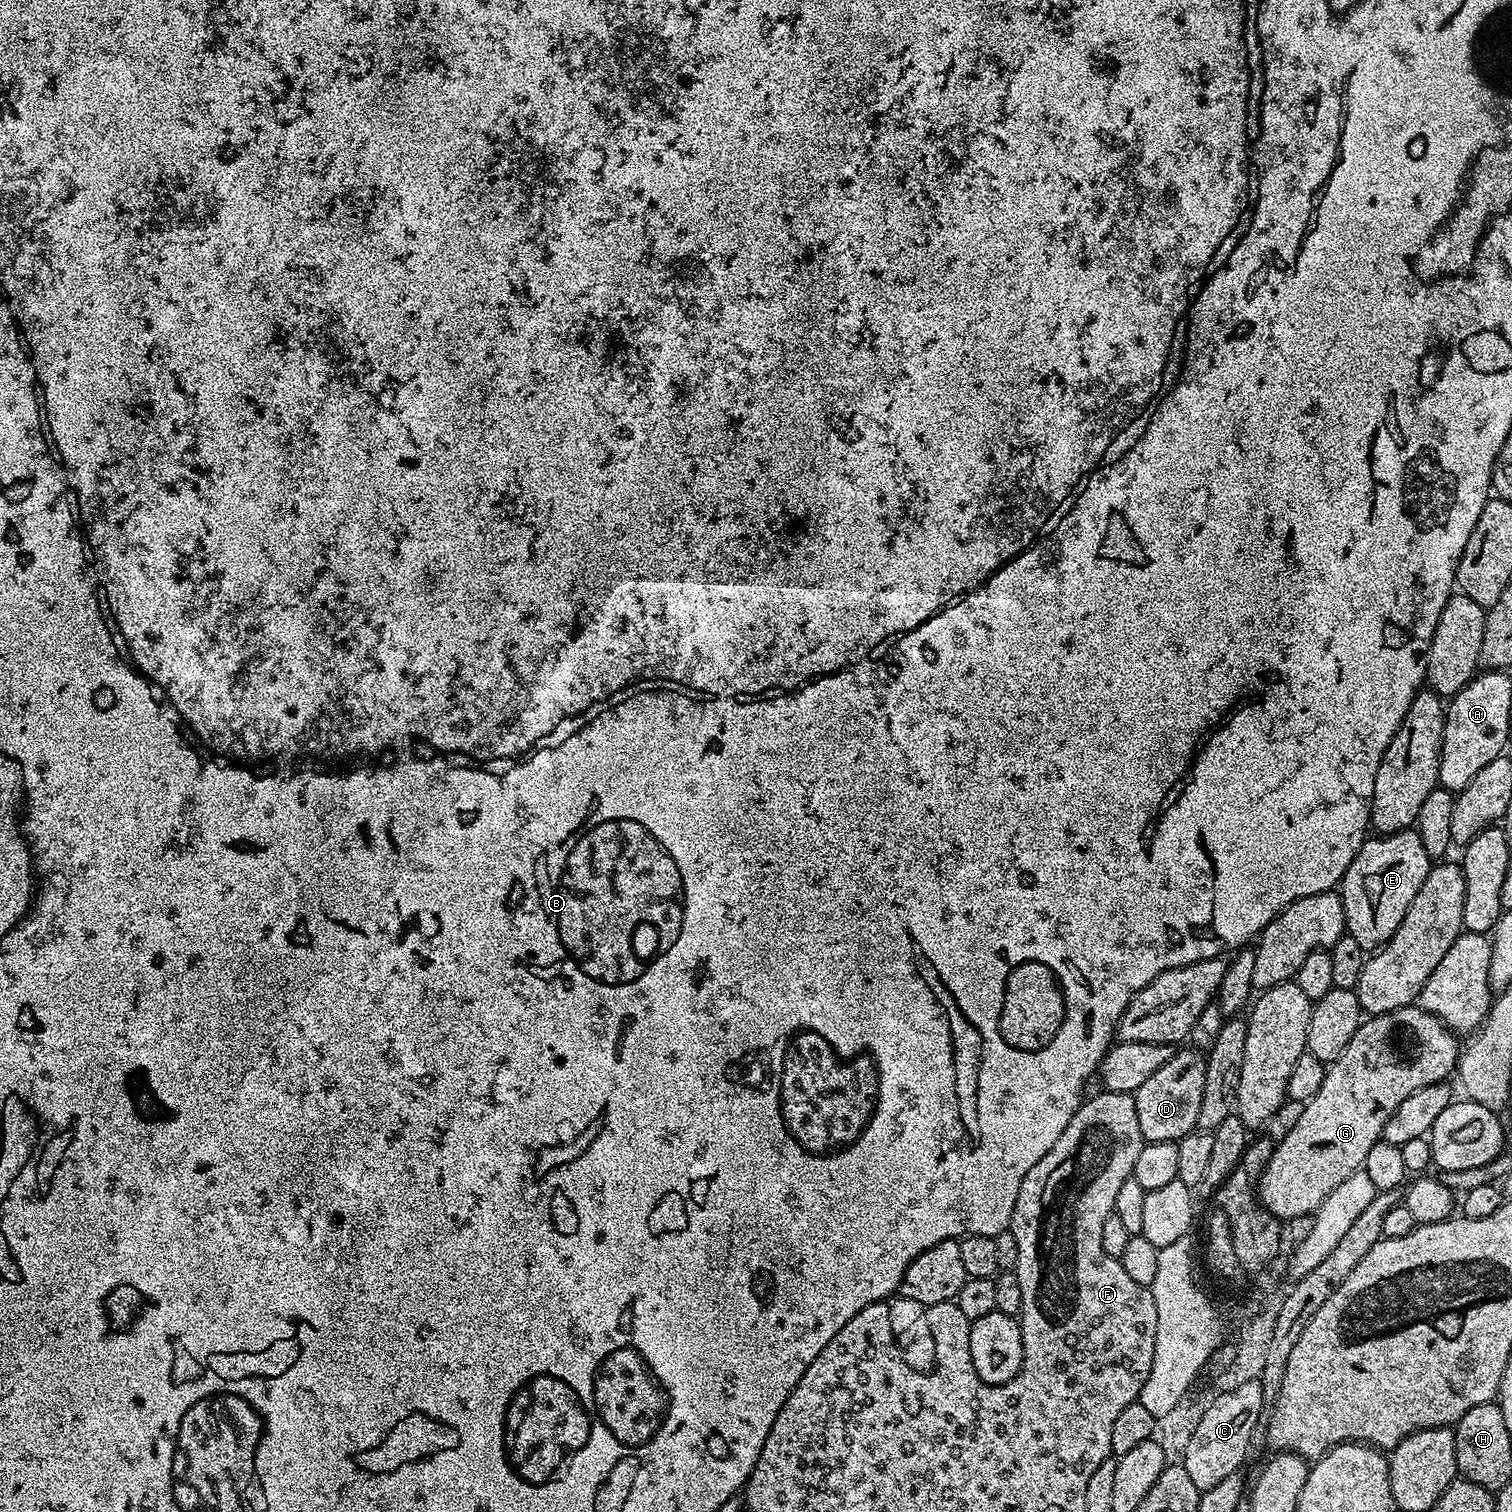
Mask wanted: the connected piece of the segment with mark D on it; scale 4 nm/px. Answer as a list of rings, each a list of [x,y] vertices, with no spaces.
[[[1191,1046],[1184,1047],[1173,1051],[1170,1062],[1166,1062],[1166,1066],[1161,1066],[1155,1074],[1150,1074],[1150,1078],[1146,1078],[1146,1082],[1142,1082],[1134,1093],[1138,1127],[1147,1143],[1177,1141],[1197,1131],[1202,1089],[1206,1086],[1206,1056],[1203,1051]]]

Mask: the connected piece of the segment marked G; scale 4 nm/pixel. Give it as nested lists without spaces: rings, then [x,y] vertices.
[[[1415,1003],[1408,1004],[1404,1008],[1395,1008],[1386,1014],[1378,1014],[1377,1016],[1368,1016],[1359,1026],[1358,1030],[1354,1030],[1354,1038],[1350,1038],[1350,1042],[1346,1046],[1346,1050],[1342,1050],[1342,1054],[1338,1054],[1338,1058],[1325,1071],[1322,1078],[1322,1086],[1312,1098],[1304,1102],[1302,1115],[1298,1118],[1296,1125],[1291,1127],[1290,1134],[1286,1134],[1275,1145],[1272,1157],[1265,1170],[1260,1175],[1258,1181],[1258,1199],[1268,1212],[1272,1213],[1277,1220],[1283,1222],[1290,1219],[1298,1219],[1300,1216],[1312,1216],[1322,1206],[1322,1202],[1326,1202],[1326,1198],[1334,1191],[1338,1190],[1338,1186],[1342,1186],[1342,1182],[1346,1182],[1346,1178],[1350,1178],[1350,1174],[1361,1171],[1366,1162],[1366,1154],[1370,1154],[1370,1150],[1382,1139],[1384,1135],[1384,1127],[1386,1122],[1390,1122],[1390,1118],[1394,1114],[1394,1110],[1398,1110],[1398,1106],[1406,1098],[1410,1098],[1410,1094],[1414,1094],[1418,1090],[1422,1090],[1426,1086],[1434,1086],[1435,1084],[1445,1083],[1449,1079],[1448,1075],[1457,1071],[1460,1063],[1460,1054],[1462,1044],[1459,1044],[1457,1033],[1453,1032],[1448,1025],[1437,1018],[1434,1014],[1430,1014],[1417,1006]]]

